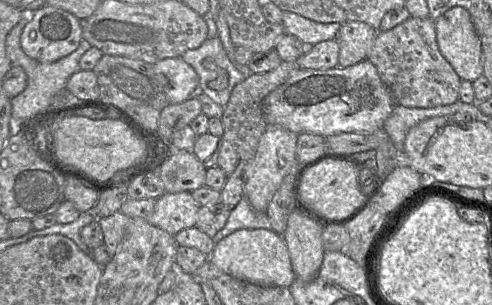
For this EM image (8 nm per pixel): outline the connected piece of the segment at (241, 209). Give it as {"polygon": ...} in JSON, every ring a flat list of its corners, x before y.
{"polygon":[[244,195,239,203,231,210,225,226,212,237,214,245,239,229,272,230,272,225,267,214,256,211]]}

